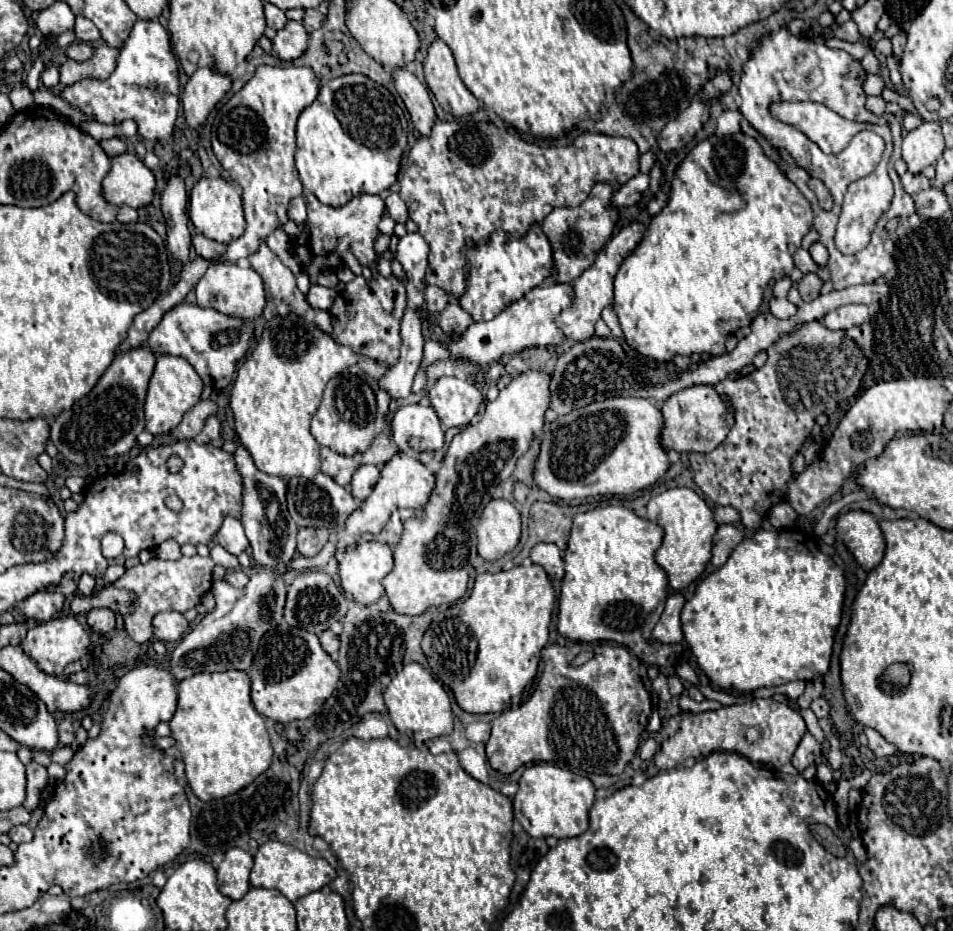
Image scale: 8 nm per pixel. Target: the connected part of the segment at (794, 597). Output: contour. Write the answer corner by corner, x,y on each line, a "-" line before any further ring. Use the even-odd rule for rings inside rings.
755,530
731,552
721,568
701,580
695,596
681,612
683,634
699,668
713,684
725,686
723,690
753,692
791,680
817,680
829,668
843,596
843,570
817,548
811,536
803,536
797,530

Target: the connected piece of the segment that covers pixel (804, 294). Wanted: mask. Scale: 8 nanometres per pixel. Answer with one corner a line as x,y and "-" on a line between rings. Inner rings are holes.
807,274
807,276
803,276
803,280
797,284
803,302
811,302
811,300
815,300
815,298
819,296
821,286
823,286
823,282
817,278
817,274

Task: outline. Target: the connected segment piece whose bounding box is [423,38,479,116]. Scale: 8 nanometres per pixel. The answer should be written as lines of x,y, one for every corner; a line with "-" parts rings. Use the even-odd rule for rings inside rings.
437,38
429,46
423,70
429,90
445,112
451,112
453,116
467,116
479,108
477,98
461,82
451,48
443,40

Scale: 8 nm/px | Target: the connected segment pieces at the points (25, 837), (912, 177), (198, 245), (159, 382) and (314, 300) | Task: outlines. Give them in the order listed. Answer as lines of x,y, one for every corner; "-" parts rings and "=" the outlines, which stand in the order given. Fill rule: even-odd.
13,826
13,828
9,830
9,838
11,838
13,842
17,842
17,844
21,844
21,842
31,842
31,840
33,840
33,830
31,830
29,826
=
905,172
905,174
901,176
901,184
903,184
903,188
905,188
907,194
915,196
917,192
932,187
934,179
929,179
921,173
911,174
911,172
=
191,226
191,246
195,248
197,256
201,256
201,258
219,258
225,252
225,244
205,238
193,226
=
171,354
157,356
155,372
151,376
145,400
145,428
153,436
163,436
167,432
173,432
175,426
183,420
183,414
199,402
201,392
203,392
203,382
195,372
195,368
185,358
=
315,284
315,286
311,286
309,292
307,292
307,302
311,304
311,308
329,310
331,304
335,302
335,296
339,296
337,290
331,290
331,288
325,288
325,286

